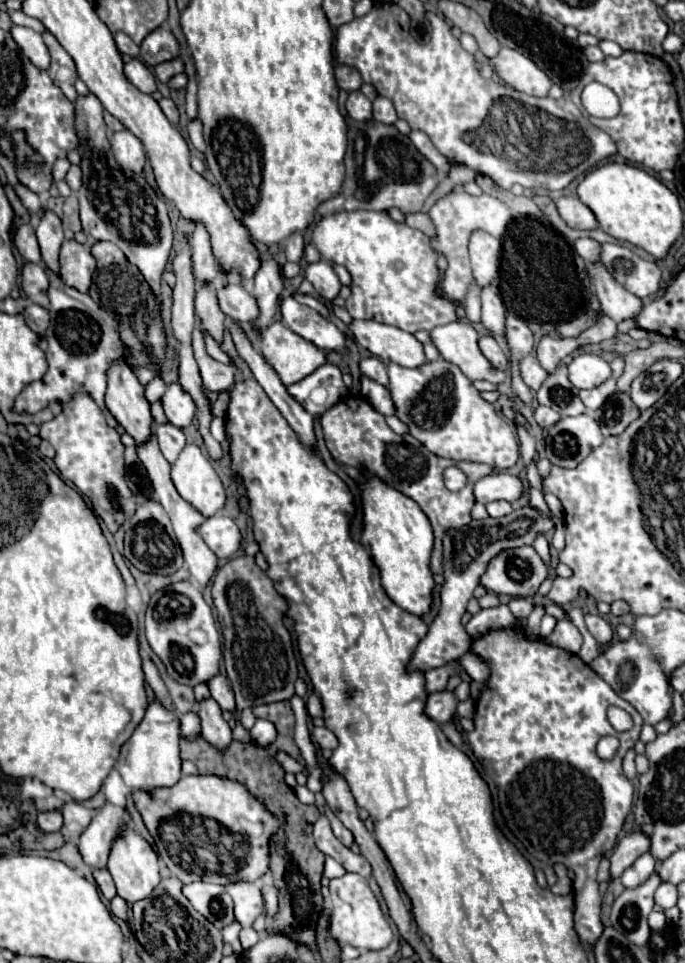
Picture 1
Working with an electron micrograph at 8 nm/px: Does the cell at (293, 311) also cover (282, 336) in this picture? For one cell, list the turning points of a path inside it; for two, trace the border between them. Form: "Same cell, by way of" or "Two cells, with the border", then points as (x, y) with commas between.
Two cells, with the border (281, 321), (286, 324), (288, 329), (291, 329), (300, 337), (315, 345), (318, 349), (326, 352)

